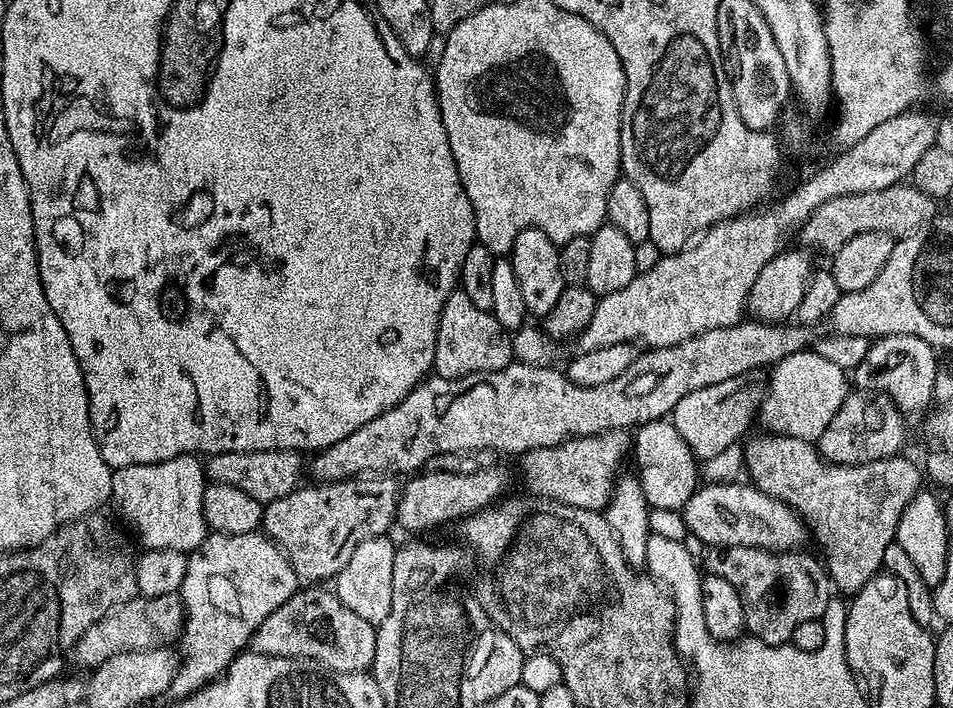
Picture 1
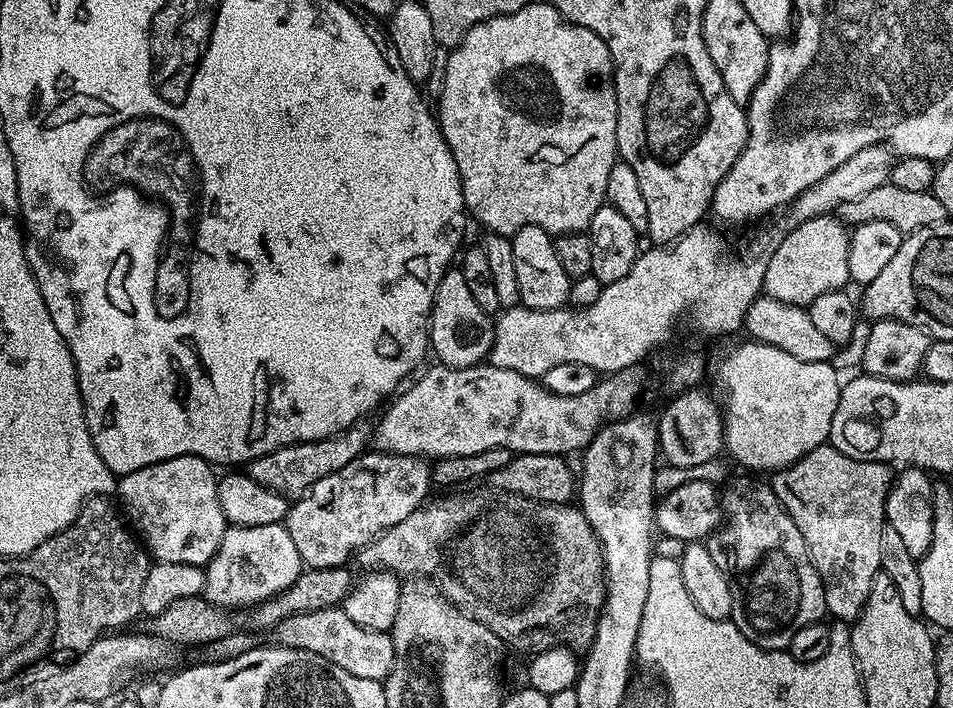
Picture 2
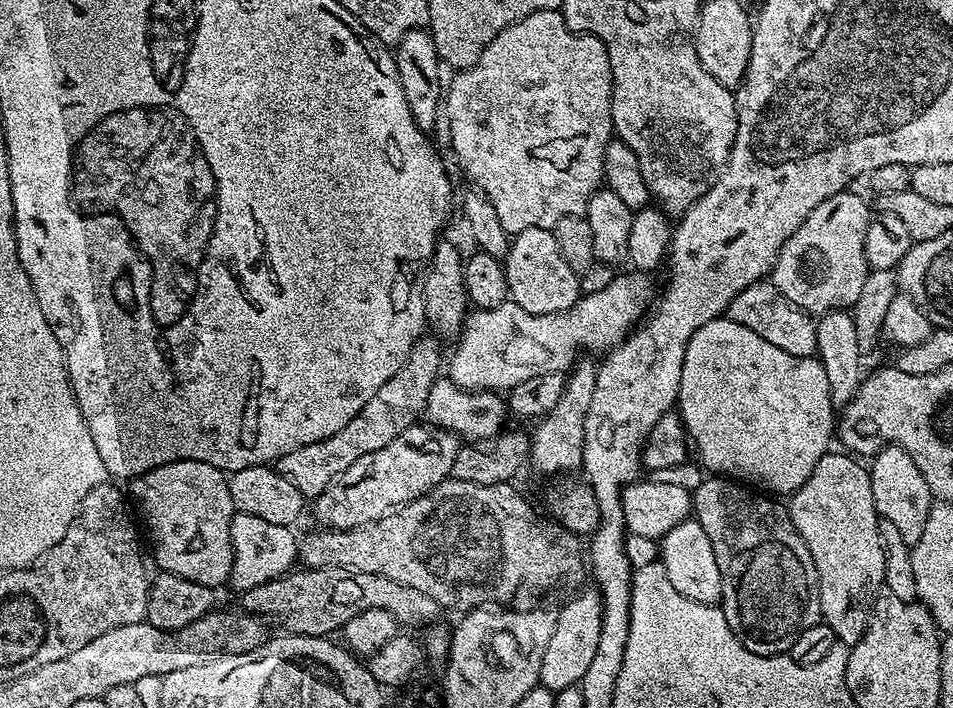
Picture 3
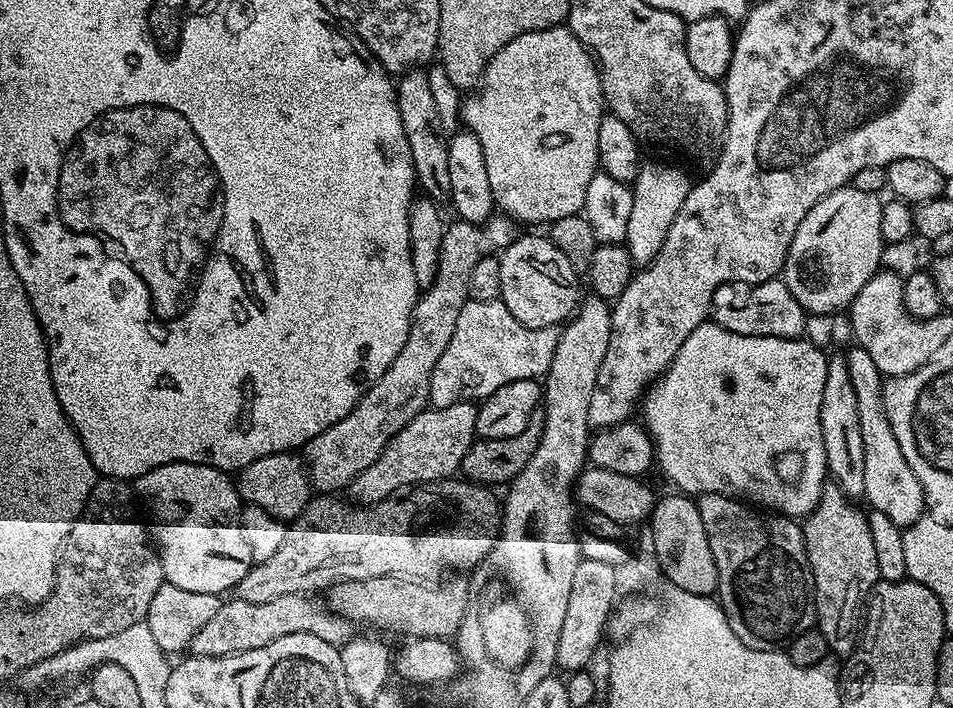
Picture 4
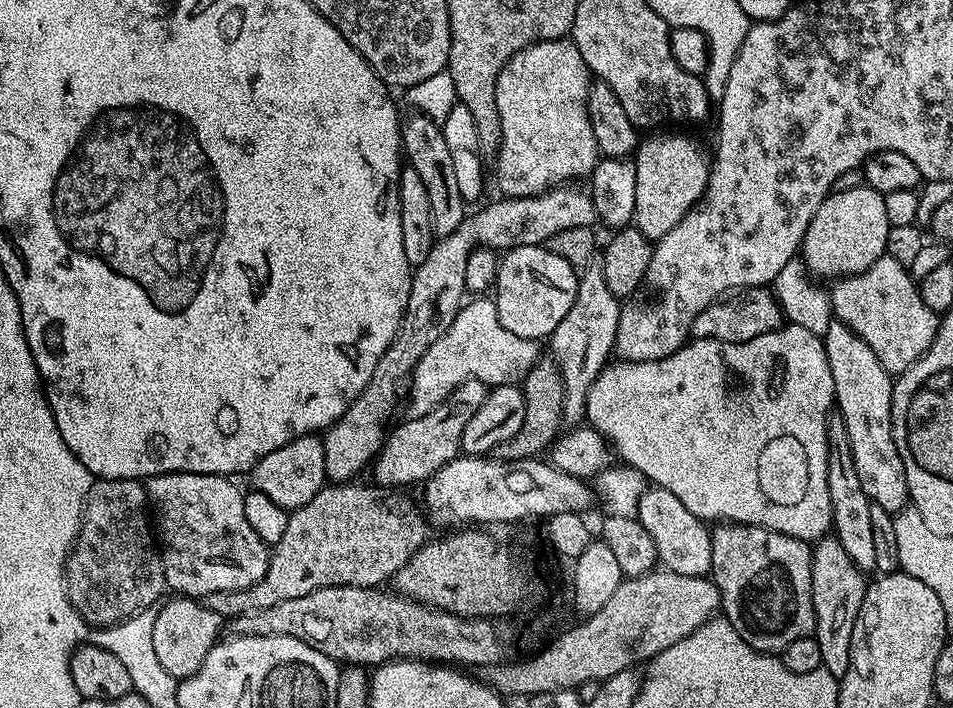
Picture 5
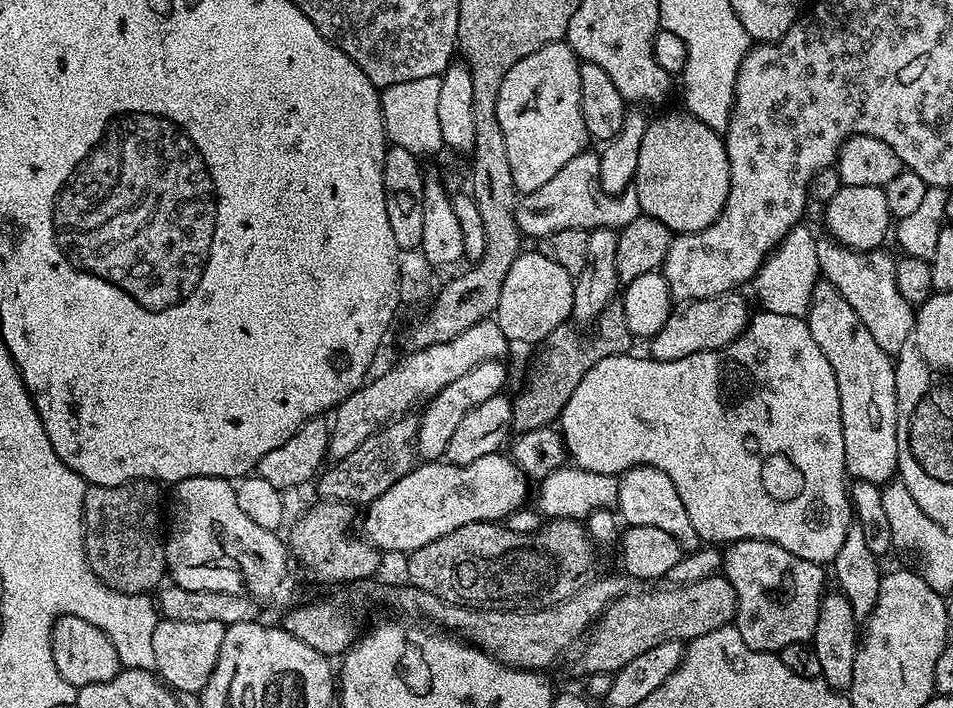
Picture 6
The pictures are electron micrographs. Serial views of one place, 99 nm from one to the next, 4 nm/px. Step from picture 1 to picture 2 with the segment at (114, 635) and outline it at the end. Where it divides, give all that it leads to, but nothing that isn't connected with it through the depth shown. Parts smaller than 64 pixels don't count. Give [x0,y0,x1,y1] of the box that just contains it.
[151,567,354,646]

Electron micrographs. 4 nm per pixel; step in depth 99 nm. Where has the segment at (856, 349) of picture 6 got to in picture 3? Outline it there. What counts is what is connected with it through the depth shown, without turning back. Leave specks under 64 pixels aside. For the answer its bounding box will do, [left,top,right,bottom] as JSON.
[870,444,934,545]

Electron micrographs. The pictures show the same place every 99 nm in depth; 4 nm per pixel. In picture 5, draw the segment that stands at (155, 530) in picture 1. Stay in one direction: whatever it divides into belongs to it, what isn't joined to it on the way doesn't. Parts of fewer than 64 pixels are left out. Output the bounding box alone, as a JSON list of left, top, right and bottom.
[146,472,269,598]

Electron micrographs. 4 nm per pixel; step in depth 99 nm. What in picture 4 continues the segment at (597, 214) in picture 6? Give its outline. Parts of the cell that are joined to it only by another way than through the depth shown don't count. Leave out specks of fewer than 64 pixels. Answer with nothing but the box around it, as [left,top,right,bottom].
[302,214,518,493]

